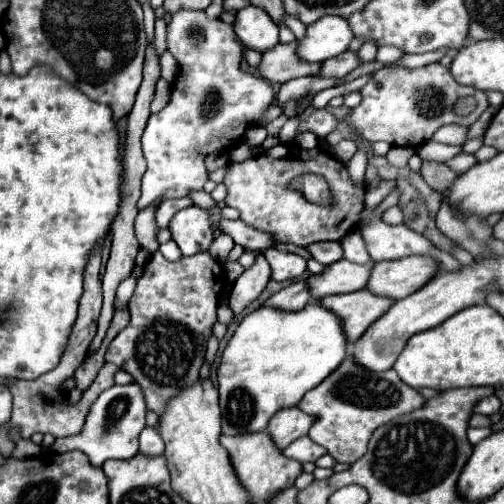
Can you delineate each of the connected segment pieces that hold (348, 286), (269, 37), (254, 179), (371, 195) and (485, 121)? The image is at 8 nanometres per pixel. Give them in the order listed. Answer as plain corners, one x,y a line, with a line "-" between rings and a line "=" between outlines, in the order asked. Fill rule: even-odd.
340,259
336,263
324,267
322,273
308,277
312,297
322,299
326,295
352,293
352,291
364,289
372,267
374,267
374,261
368,261
366,265
358,265
358,263
350,263
346,259
=
248,5
236,13
234,31
242,45
260,53
278,43
278,25
272,23
272,19
268,19
268,15
264,15
264,11
254,5
=
280,143
256,157
246,161
228,163
228,171
224,175
224,185
228,189
226,205
240,211
240,219
268,235
272,235
278,243
292,243
300,247
308,247
316,241
340,241
352,229
356,229
360,221
360,213
364,211
364,193
366,187
362,183
354,183
348,175
348,169
328,155
326,151
300,149
296,143
-
304,173
316,173
326,177
334,205
320,207
304,201
304,197
288,187
288,183
=
382,185
382,187
378,187
378,189
368,189
368,193
366,193
366,207
368,209
374,209
384,197
386,197
386,193
390,191
390,185
388,185
388,189
386,189
386,185
=
489,106
483,114
480,116
480,118
469,127
469,132
467,135
467,139
473,139
478,137
483,137
485,131
487,130
488,126
490,125
493,115
497,113
498,109

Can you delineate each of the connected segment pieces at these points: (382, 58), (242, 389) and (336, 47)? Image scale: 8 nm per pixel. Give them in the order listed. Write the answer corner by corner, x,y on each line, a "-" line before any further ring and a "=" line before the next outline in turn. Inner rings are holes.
380,47
378,49
378,55
376,55
376,61
384,63
384,65
390,65
390,63
394,63
400,57
402,57
402,53
396,51
394,47
=
320,301
308,303
300,311
280,311
274,307
258,307
242,319
234,337
228,341
222,361
218,367
220,383
220,409
222,409
222,433
224,435
242,435
264,431
272,415
284,407
296,407
298,401
312,387
320,385
336,367
346,359
348,339
344,333
342,319
336,319
336,313
320,307
=
328,15
306,27
306,35
298,41
296,55
308,63
324,63
348,49
352,31
346,19

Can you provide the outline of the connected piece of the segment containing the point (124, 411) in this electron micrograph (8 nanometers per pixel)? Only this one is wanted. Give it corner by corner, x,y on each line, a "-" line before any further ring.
138,383
112,385
92,405
82,433
78,433
74,437
56,439
52,449
56,453
78,449
78,451
86,453
90,463
96,467
100,467
108,459
130,459
138,453
138,435
146,427
146,411
148,411
148,407
144,403
144,393
140,391

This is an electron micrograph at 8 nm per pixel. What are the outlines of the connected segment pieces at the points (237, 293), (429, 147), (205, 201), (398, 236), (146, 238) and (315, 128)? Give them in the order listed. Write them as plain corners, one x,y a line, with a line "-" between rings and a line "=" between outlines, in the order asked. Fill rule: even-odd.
260,253
256,257
256,263
250,269
246,269
232,287
230,303
228,303
232,313
240,315
254,299
258,299
260,293
266,289
268,281
270,281
270,267
264,255
=
428,141
426,145
422,145
418,149
418,155
422,159
430,159
430,161
448,161
448,159
456,157
460,151
462,151
462,145
450,147
450,145
442,145
436,141
=
204,190
193,191
189,194
195,205
202,209
211,209
216,206
216,202
213,200
210,194
206,193
=
370,215
360,227
360,235
366,243
366,249
374,261
402,259
408,255
432,255
438,259
442,271
460,271
462,263
452,255
430,245
428,239
414,233
410,227
388,225
380,217
=
156,203
142,209
136,217
136,239
138,239
140,247
146,249
148,253
158,251
158,241
156,241
158,229
156,229
156,223
154,223
154,211
156,211
=
308,107
304,113
300,113
300,117
302,117
302,123
300,123
298,131
312,131
320,139
324,139
328,133
332,133
338,125
338,119
334,115
330,115
326,109

